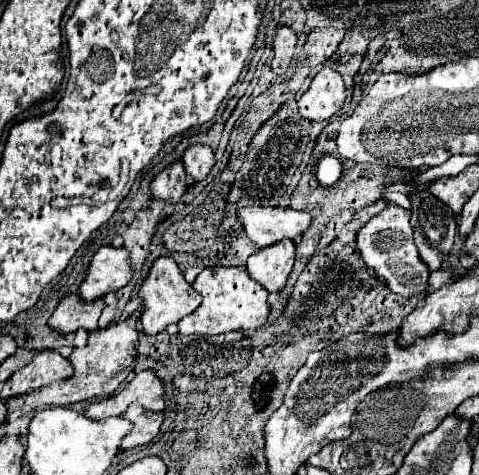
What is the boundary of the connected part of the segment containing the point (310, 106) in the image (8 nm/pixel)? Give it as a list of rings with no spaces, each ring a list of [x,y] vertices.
[[[323,68],[313,80],[309,90],[297,100],[299,114],[307,120],[327,120],[339,112],[345,102],[345,84],[339,72]]]

